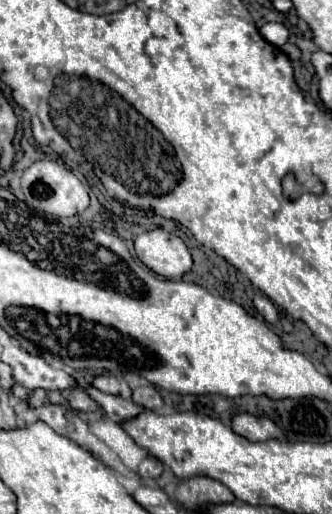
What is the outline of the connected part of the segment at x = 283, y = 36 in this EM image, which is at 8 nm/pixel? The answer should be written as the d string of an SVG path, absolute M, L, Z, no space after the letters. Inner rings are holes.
M267 23L259 31L275 47L281 47L289 39L289 31L287 31L287 27L283 23Z

